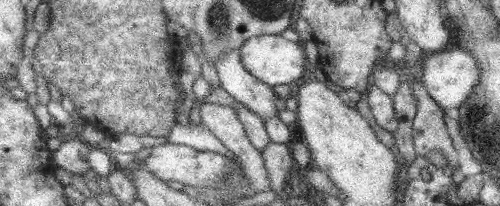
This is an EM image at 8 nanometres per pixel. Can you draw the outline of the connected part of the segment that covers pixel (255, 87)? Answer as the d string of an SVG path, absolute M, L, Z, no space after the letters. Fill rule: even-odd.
M241 49L223 51L215 67L221 86L236 101L243 103L265 121L271 117L279 117L281 111L276 107L278 96L274 93L274 89L252 75L242 60Z

